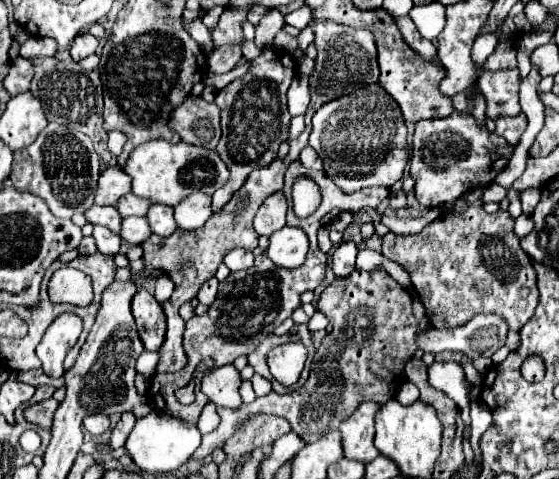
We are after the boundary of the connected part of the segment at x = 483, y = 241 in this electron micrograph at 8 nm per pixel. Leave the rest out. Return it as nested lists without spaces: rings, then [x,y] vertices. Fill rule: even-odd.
[[[477,188],[463,196],[469,202],[467,212],[443,212],[419,234],[397,236],[387,232],[381,252],[409,272],[413,288],[425,306],[425,316],[435,328],[455,328],[479,312],[495,312],[507,320],[509,330],[521,330],[539,304],[537,274],[519,244],[519,236],[513,232],[509,212],[487,214],[481,192]]]

